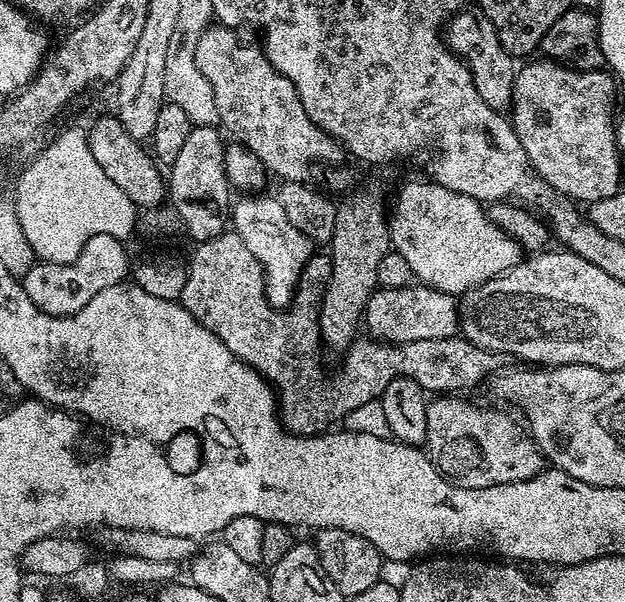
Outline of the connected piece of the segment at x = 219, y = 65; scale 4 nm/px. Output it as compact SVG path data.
M211 24L195 38L197 68L213 88L219 121L227 125L226 133L253 151L276 179L285 182L307 182L315 162L345 158L339 143L309 120L294 84L275 71L258 45L242 42L239 34L230 26Z

